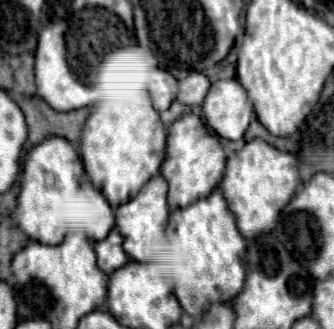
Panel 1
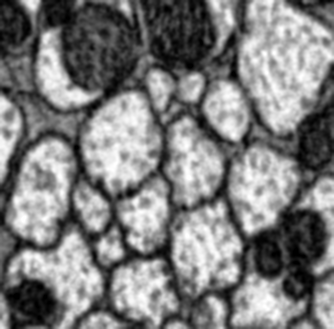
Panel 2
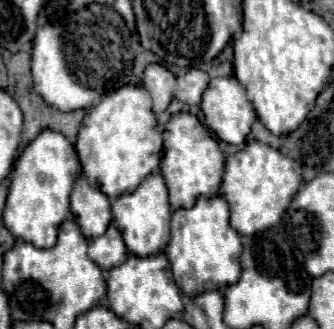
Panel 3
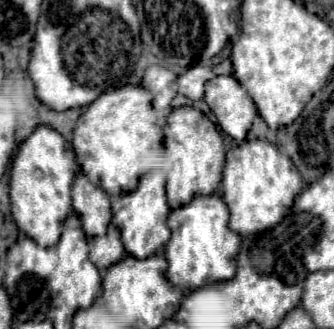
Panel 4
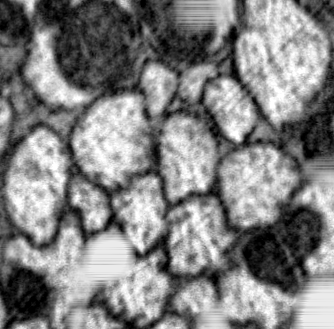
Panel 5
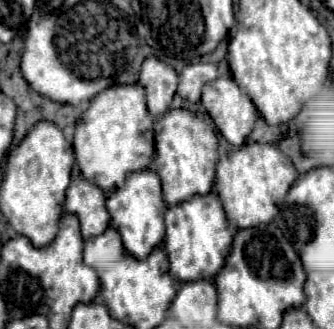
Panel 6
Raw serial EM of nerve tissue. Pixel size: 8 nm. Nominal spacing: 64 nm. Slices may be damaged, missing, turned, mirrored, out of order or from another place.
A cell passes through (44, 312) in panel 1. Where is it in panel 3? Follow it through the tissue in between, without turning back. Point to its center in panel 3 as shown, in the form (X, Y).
(58, 285)

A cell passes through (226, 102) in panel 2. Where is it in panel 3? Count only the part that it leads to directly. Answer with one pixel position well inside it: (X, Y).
(229, 113)

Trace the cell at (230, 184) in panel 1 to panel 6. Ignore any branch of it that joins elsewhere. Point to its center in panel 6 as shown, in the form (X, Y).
(251, 181)

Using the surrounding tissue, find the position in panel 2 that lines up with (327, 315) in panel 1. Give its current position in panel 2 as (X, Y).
(325, 316)

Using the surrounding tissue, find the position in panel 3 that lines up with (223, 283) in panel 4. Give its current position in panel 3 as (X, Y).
(223, 284)

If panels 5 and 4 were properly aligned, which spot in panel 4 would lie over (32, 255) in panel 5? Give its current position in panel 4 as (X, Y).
(37, 257)

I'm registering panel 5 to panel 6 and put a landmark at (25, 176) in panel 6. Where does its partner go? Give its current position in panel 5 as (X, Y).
(22, 172)

